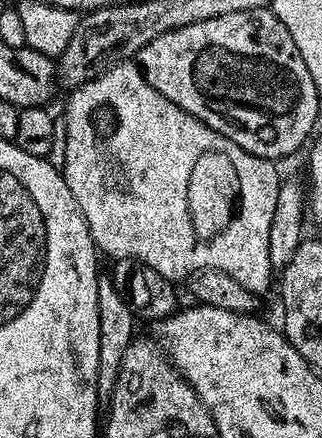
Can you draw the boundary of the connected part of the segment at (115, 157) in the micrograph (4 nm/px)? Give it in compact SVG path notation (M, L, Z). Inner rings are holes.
M131 60L118 62L116 66L109 68L91 82L74 87L70 94L71 99L67 102L67 112L65 112L68 138L61 173L63 179L69 184L69 192L73 192L73 200L77 200L85 216L91 239L95 241L96 247L102 253L104 250L111 260L136 258L141 264L149 264L153 272L161 272L161 276L172 280L190 279L200 270L220 270L233 276L233 280L245 284L245 288L249 288L249 292L257 296L263 296L270 286L272 289L273 271L269 260L269 227L273 225L273 208L277 208L277 192L281 181L281 175L275 171L276 163L272 159L253 156L245 152L245 148L237 148L233 140L221 136L221 132L209 128L192 114L185 112L165 96L161 96L161 92L157 92L157 88L147 83L147 77Z

